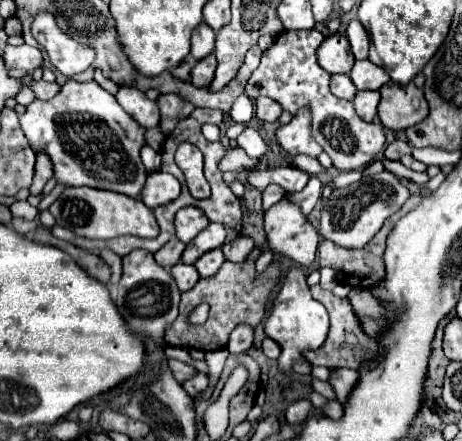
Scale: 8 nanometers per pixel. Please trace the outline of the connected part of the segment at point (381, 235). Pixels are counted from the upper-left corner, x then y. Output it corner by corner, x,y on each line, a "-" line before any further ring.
397,217
385,221
385,227
367,243
363,249
345,249
337,247
331,241
319,243
319,267
331,267
335,271
335,277
339,283
351,285
351,287
373,287
373,283
379,283
385,269
383,269
383,251
385,251
385,239
393,225
397,223

